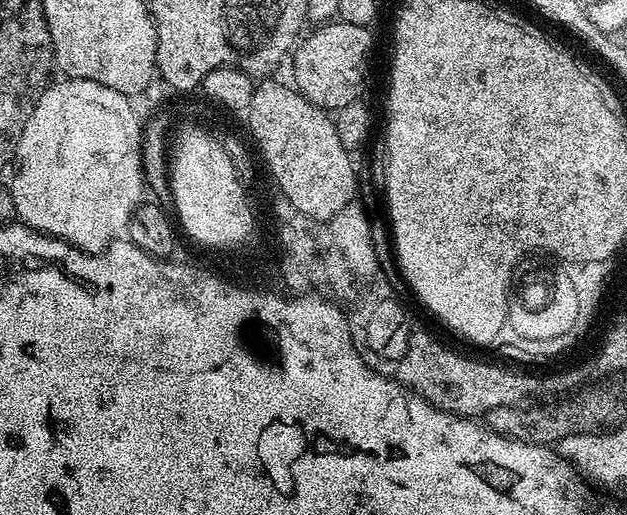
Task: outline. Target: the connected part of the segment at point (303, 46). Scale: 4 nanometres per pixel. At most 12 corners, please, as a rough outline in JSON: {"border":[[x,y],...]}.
{"border":[[325,22],[291,53],[297,91],[336,110],[365,88],[372,31]]}

